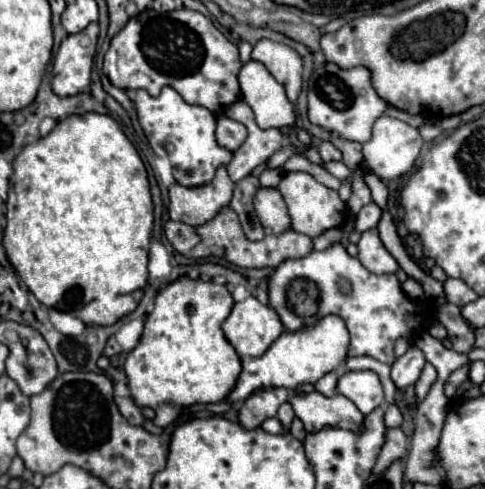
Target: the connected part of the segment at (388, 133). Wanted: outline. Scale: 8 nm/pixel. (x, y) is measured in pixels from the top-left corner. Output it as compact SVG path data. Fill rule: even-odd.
M382 115L382 117L378 117L376 123L374 123L372 139L362 145L362 155L364 155L364 163L366 163L378 177L382 177L384 181L390 181L390 179L400 177L400 175L404 175L406 171L412 169L412 165L414 165L414 161L416 161L422 145L424 145L424 141L422 141L422 137L420 137L420 133L416 131L416 127L410 127L408 123L404 123L404 121L400 121L400 119Z

